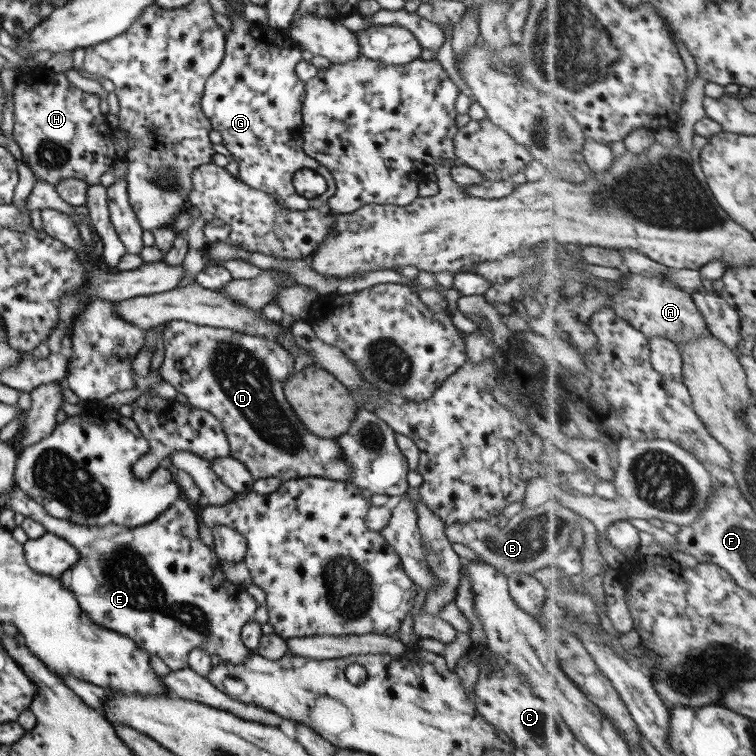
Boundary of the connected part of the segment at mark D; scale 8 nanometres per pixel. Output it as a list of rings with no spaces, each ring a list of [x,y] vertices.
[[[170,320],[167,325],[163,334],[165,358],[159,369],[161,378],[182,393],[192,407],[204,409],[218,418],[230,443],[231,458],[242,462],[254,479],[280,477],[281,481],[287,481],[315,476],[352,483],[350,474],[353,469],[345,460],[338,441],[308,431],[285,398],[284,382],[294,374],[295,359],[281,344],[258,336],[244,336],[229,329],[202,327],[180,320]]]

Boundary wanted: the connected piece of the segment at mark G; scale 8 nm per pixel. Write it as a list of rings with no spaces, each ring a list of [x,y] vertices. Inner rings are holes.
[[[233,15],[232,29],[226,34],[225,54],[220,66],[208,77],[201,98],[201,109],[210,119],[213,130],[222,136],[222,144],[230,151],[231,160],[238,164],[238,178],[250,188],[270,194],[282,208],[288,210],[310,210],[320,208],[336,192],[333,174],[316,159],[308,156],[302,148],[304,144],[304,122],[302,105],[306,96],[306,86],[296,76],[296,65],[302,61],[300,44],[283,30],[274,30],[264,24],[252,23],[245,16]],[[310,169],[323,176],[327,182],[324,194],[316,198],[304,198],[296,194],[293,176],[298,170]]]

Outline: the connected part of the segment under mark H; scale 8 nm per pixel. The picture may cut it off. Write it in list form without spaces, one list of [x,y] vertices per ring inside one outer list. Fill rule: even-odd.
[[[47,67],[32,69],[18,74],[12,91],[14,102],[13,139],[21,148],[22,162],[34,172],[35,182],[48,182],[56,187],[60,180],[74,178],[88,183],[89,186],[100,184],[100,176],[111,170],[119,158],[116,155],[112,138],[114,128],[109,124],[107,115],[100,108],[98,94],[85,92],[74,86],[64,72],[56,73]]]

